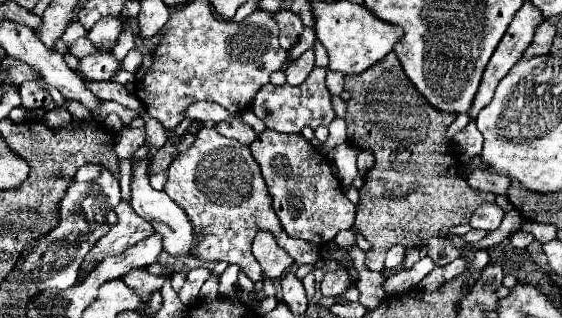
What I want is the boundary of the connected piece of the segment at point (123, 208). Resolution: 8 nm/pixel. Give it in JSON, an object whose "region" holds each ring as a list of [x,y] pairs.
{"region":[[[121,201],[117,205],[115,213],[117,213],[117,223],[95,243],[95,249],[91,249],[91,253],[87,253],[87,261],[83,261],[83,265],[81,265],[81,273],[89,273],[107,255],[123,253],[123,249],[135,245],[137,241],[141,241],[153,233],[151,225],[147,221],[143,221],[143,217],[139,217],[127,201]]]}

